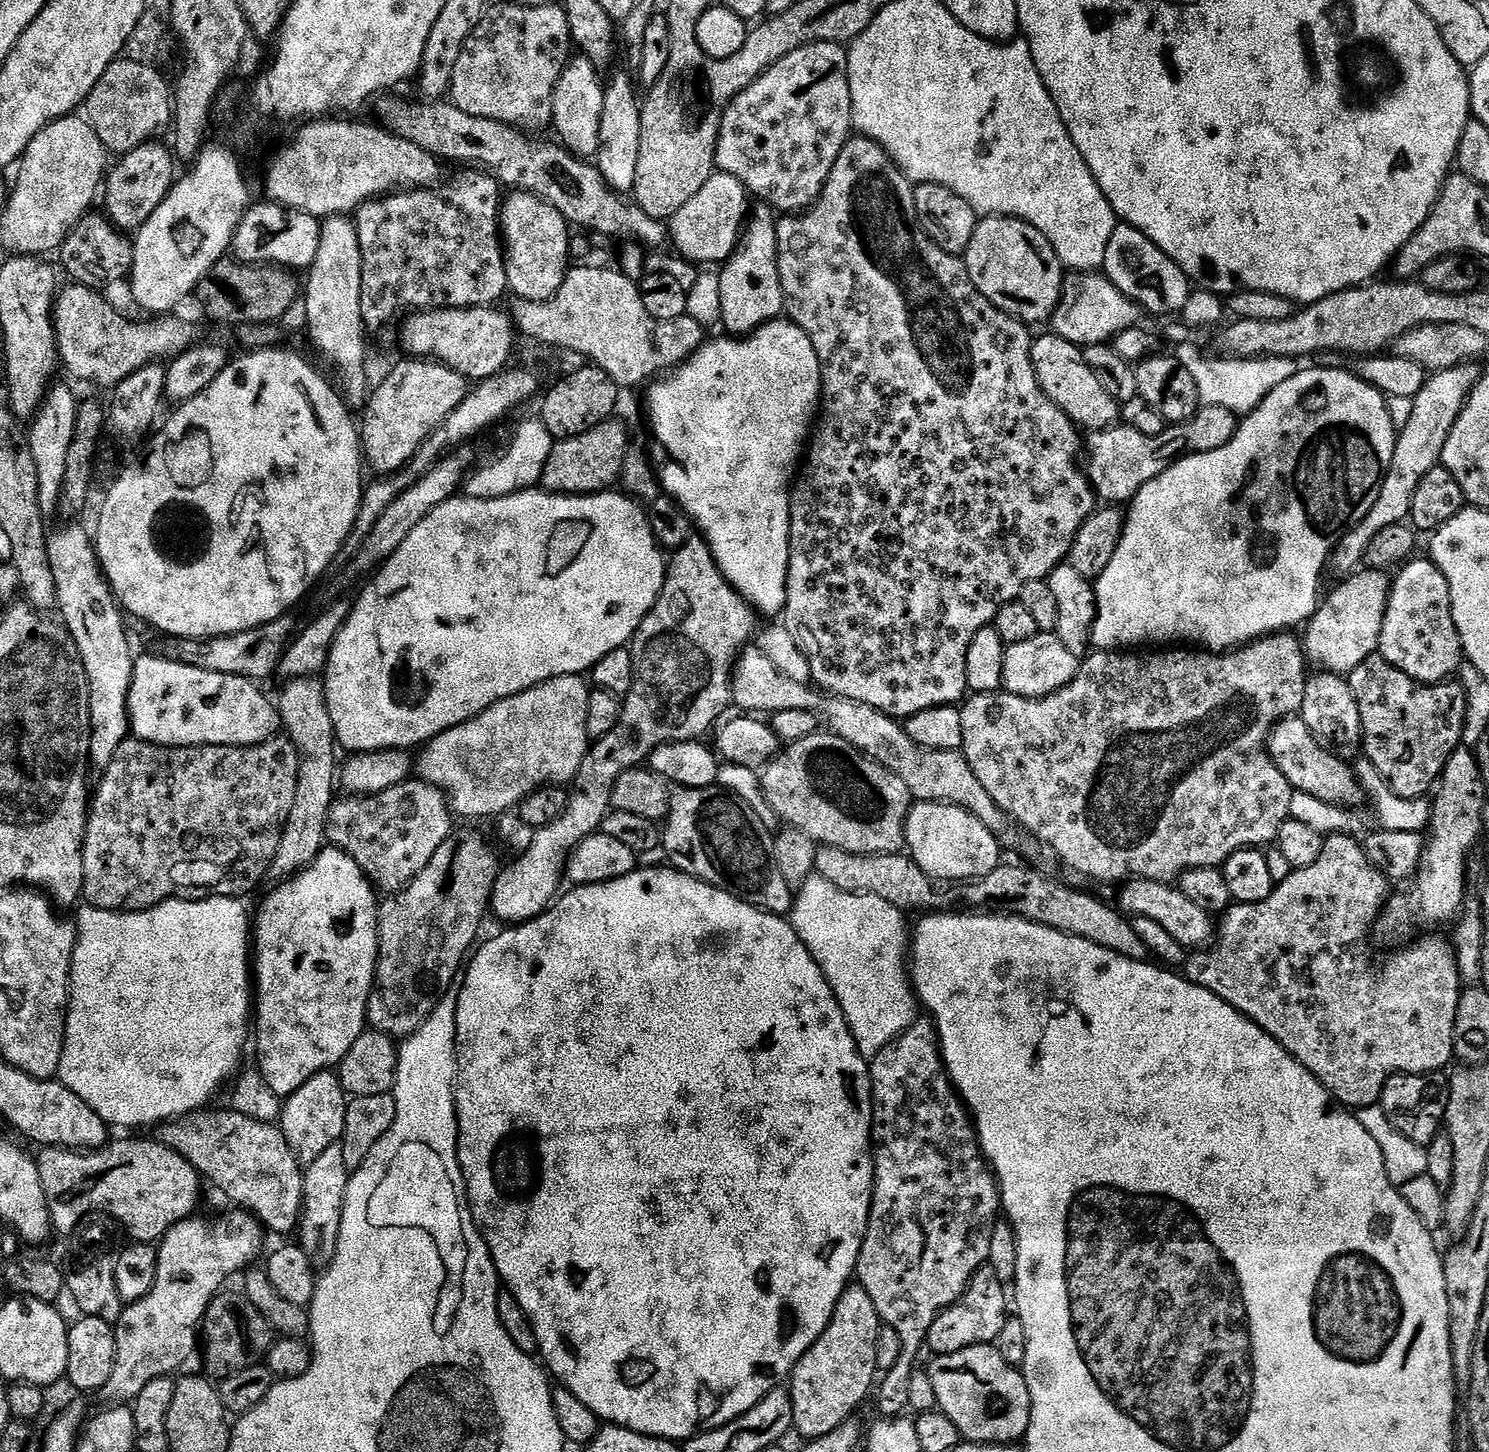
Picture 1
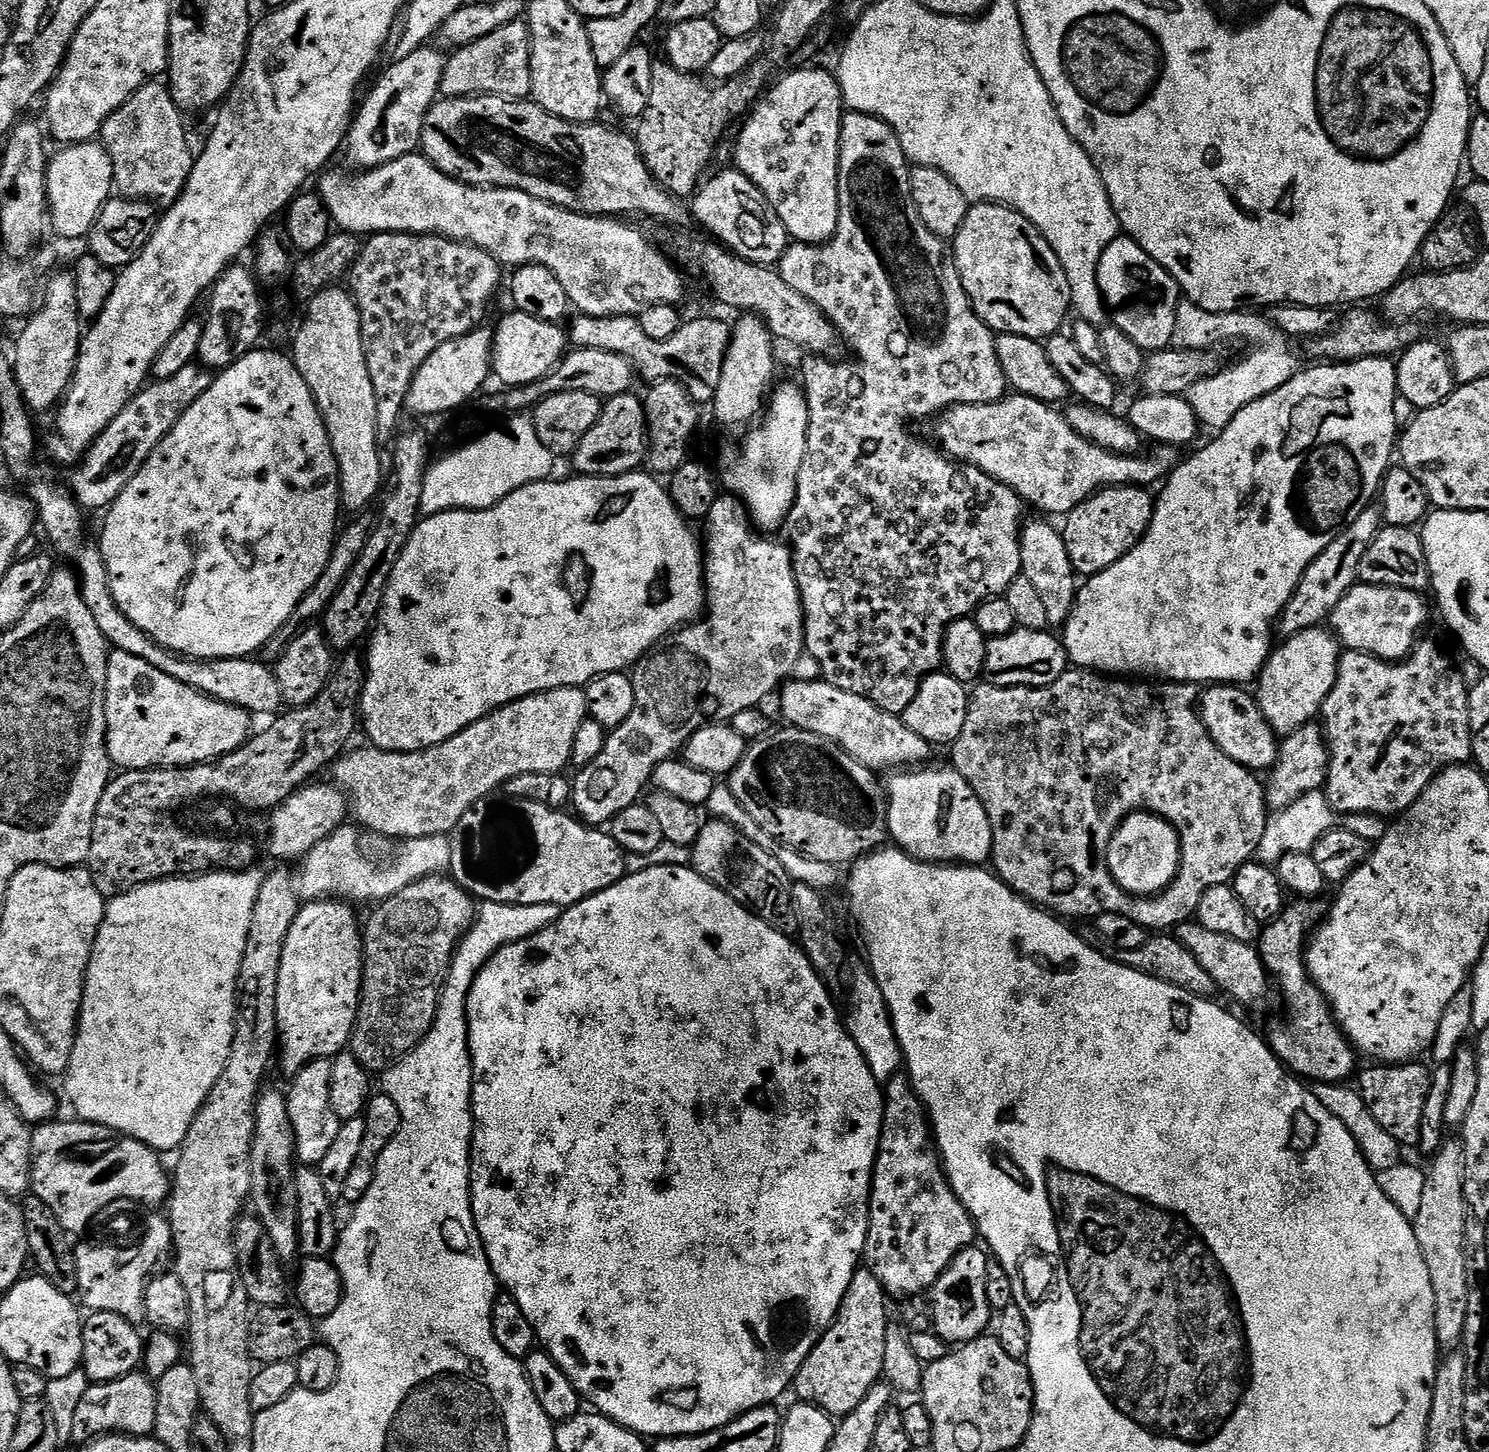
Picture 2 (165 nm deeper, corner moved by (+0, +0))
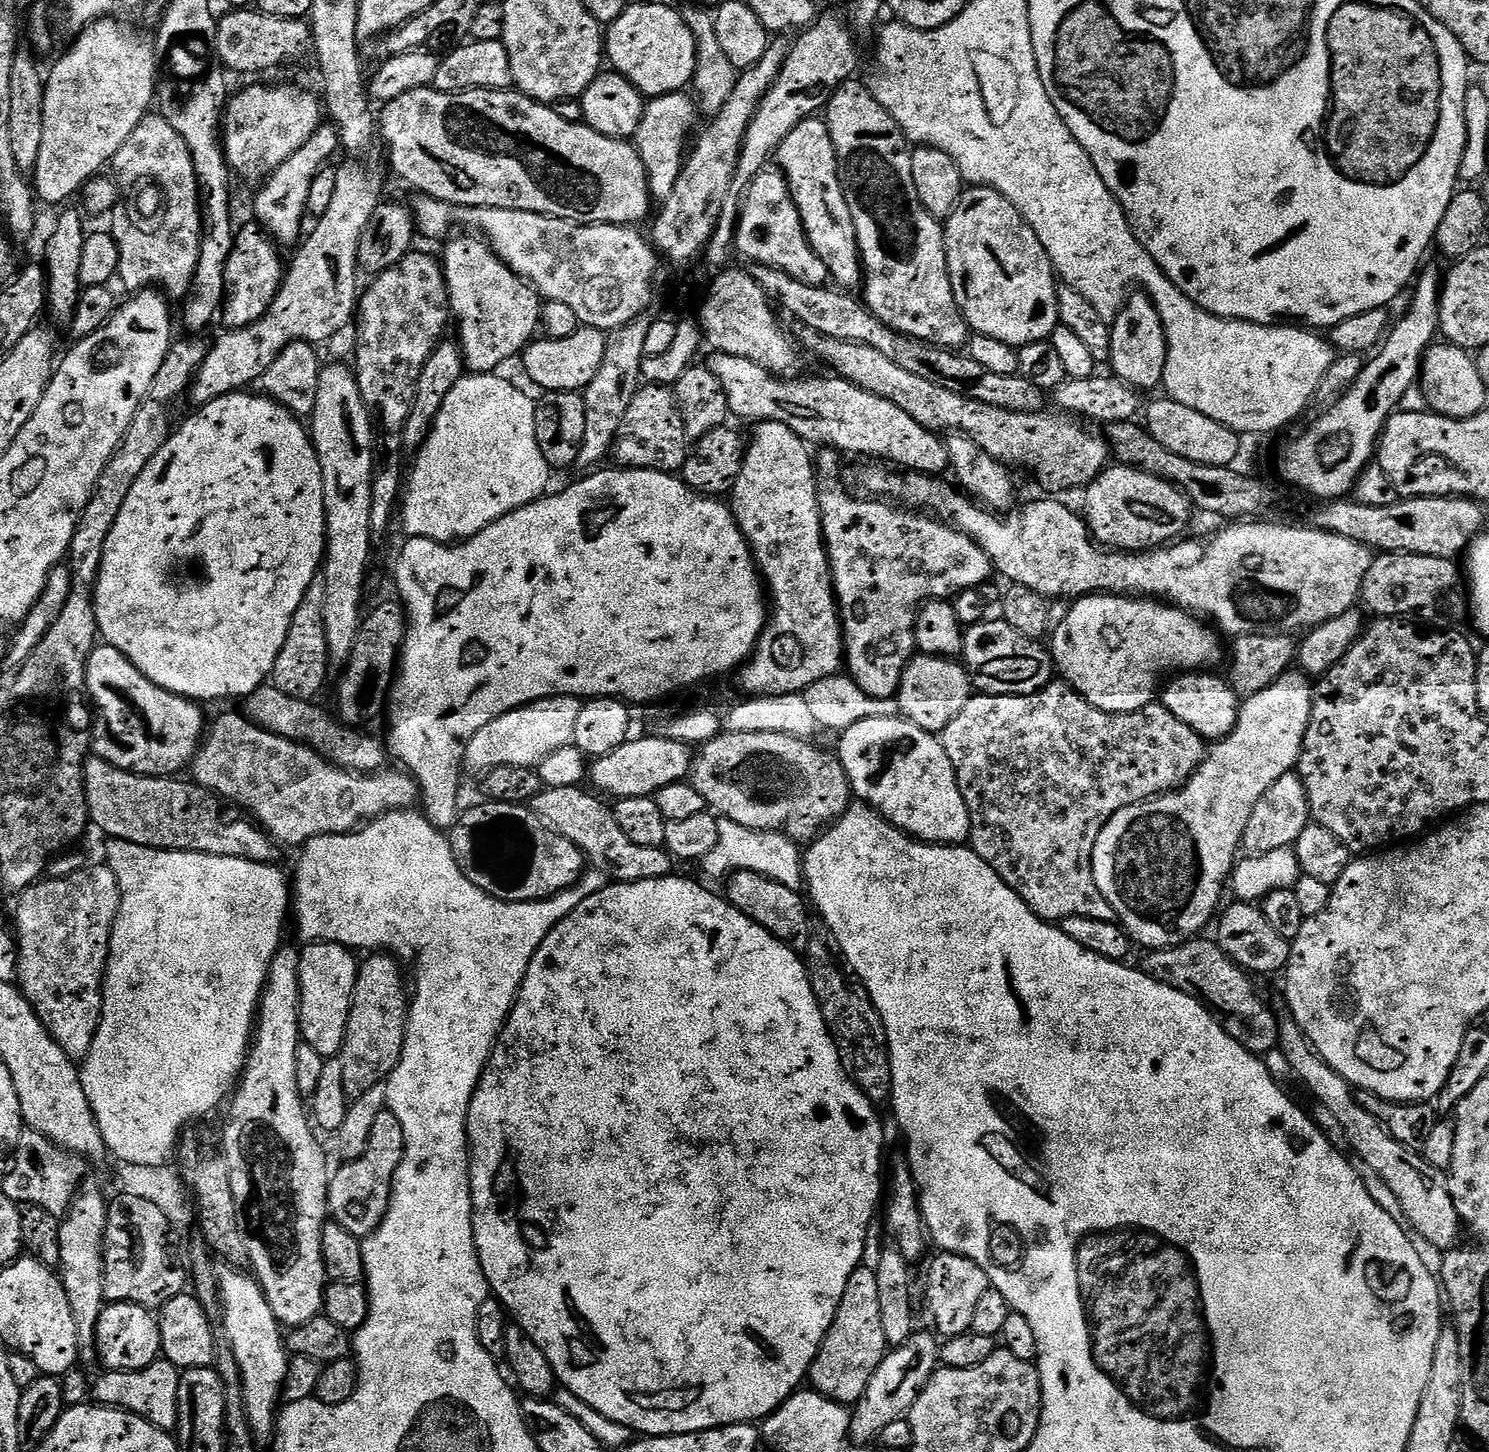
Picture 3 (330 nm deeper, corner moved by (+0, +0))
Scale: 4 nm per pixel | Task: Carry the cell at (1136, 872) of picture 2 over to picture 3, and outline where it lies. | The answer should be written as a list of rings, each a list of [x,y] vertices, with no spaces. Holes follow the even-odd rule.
[[[1289,670],[1266,690],[1258,690],[1258,694],[1247,697],[1241,705],[1240,718],[1236,723],[1235,730],[1225,736],[1223,740],[1215,741],[1207,749],[1203,762],[1201,762],[1198,770],[1183,788],[1178,788],[1175,792],[1165,792],[1164,795],[1156,796],[1152,800],[1144,800],[1140,804],[1118,810],[1118,814],[1114,814],[1114,818],[1110,818],[1110,822],[1106,822],[1106,826],[1102,830],[1102,834],[1098,834],[1098,842],[1094,846],[1092,869],[1094,870],[1094,878],[1096,879],[1098,890],[1104,895],[1106,902],[1110,902],[1110,906],[1116,912],[1116,920],[1120,927],[1127,932],[1133,945],[1140,947],[1141,944],[1144,950],[1173,948],[1179,944],[1186,943],[1187,940],[1197,939],[1203,933],[1200,931],[1208,923],[1210,923],[1209,925],[1213,923],[1214,917],[1221,907],[1220,895],[1223,894],[1224,888],[1226,892],[1226,885],[1229,883],[1232,869],[1237,863],[1238,855],[1236,856],[1236,851],[1238,853],[1241,851],[1246,822],[1250,822],[1250,814],[1254,814],[1254,806],[1258,806],[1258,801],[1261,800],[1262,794],[1266,794],[1266,790],[1270,790],[1270,786],[1274,786],[1274,782],[1278,782],[1278,778],[1282,778],[1282,774],[1291,772],[1297,767],[1300,755],[1304,749],[1304,739],[1308,733],[1310,718],[1312,717],[1314,684],[1312,688],[1311,683],[1313,684],[1313,681],[1303,671]]]

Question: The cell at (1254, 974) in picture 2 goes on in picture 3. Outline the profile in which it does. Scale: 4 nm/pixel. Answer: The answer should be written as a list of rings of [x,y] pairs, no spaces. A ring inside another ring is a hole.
[[[1291,1018],[1283,1019],[1280,1023],[1278,1050],[1282,1052],[1293,1072],[1316,1096],[1315,1101],[1326,1106],[1334,1118],[1338,1119],[1338,1124],[1344,1131],[1346,1144],[1356,1151],[1355,1159],[1366,1162],[1366,1166],[1370,1166],[1370,1170],[1374,1170],[1374,1174],[1378,1174],[1378,1178],[1382,1178],[1382,1182],[1390,1186],[1390,1190],[1402,1205],[1404,1217],[1410,1228],[1412,1223],[1411,1231],[1417,1237],[1420,1235],[1426,1243],[1440,1248],[1439,1250],[1455,1249],[1460,1228],[1462,1232],[1462,1221],[1458,1210],[1454,1210],[1454,1198],[1450,1194],[1447,1171],[1431,1165],[1417,1149],[1402,1146],[1398,1138],[1390,1135],[1379,1115],[1368,1112],[1358,1102],[1357,1093],[1352,1085],[1321,1058],[1304,1031]]]

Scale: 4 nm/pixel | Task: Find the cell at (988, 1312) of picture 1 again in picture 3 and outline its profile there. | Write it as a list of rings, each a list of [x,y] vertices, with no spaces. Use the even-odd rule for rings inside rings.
[[[940,1252],[937,1257],[928,1268],[928,1312],[936,1323],[935,1331],[944,1338],[971,1333],[976,1311],[979,1310],[984,1295],[990,1292],[986,1270],[982,1270],[978,1262],[953,1252]]]

